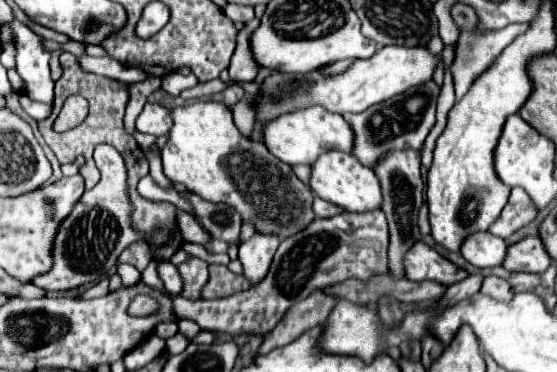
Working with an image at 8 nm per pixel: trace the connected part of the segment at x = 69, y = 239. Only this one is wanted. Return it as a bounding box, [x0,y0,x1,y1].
[34,144,170,292]

